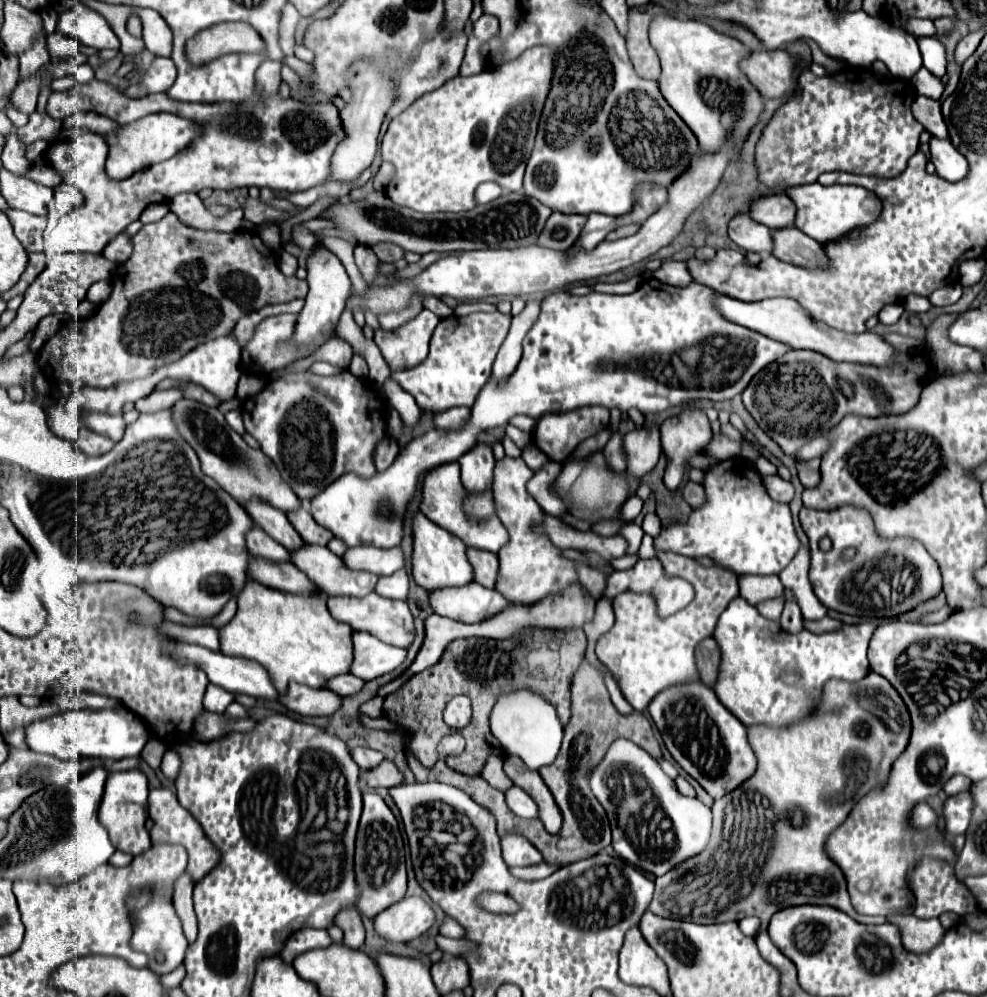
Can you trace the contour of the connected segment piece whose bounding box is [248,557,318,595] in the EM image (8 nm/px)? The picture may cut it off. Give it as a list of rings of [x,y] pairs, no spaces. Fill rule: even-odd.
[[[250,557],[248,571],[254,581],[278,591],[302,595],[318,593],[316,583],[296,565],[272,565],[272,561],[260,561],[260,557]]]

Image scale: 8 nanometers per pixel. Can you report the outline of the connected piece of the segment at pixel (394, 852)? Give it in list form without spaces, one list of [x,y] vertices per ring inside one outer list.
[[[364,793],[364,809],[358,827],[358,841],[356,841],[356,881],[360,881],[360,905],[358,909],[368,915],[376,917],[388,905],[400,901],[406,893],[406,857],[404,857],[404,841],[398,827],[398,821],[390,807],[378,793]]]

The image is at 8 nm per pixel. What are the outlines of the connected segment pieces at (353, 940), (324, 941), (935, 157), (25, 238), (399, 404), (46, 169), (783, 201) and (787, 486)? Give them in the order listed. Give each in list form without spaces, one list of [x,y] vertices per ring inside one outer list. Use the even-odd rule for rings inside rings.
[[[348,909],[348,913],[340,913],[340,921],[336,921],[336,925],[344,931],[342,943],[346,947],[360,949],[364,945],[364,925],[358,909]]]
[[[300,929],[300,933],[294,933],[288,941],[288,945],[280,951],[280,959],[288,965],[292,965],[292,961],[296,959],[296,955],[310,951],[310,949],[318,949],[318,947],[328,947],[332,945],[332,937],[328,935],[326,929]]]
[[[930,139],[930,161],[936,165],[936,175],[950,183],[958,183],[968,175],[968,161],[956,151],[950,139]]]
[[[8,207],[4,211],[14,227],[14,235],[24,245],[26,251],[44,251],[42,249],[42,231],[46,227],[46,217],[38,217],[20,209]]]
[[[390,377],[388,381],[384,381],[384,385],[382,385],[382,395],[388,399],[388,403],[390,403],[394,409],[398,409],[402,421],[404,421],[408,427],[414,427],[414,425],[420,421],[422,411],[420,411],[420,407],[416,405],[414,397],[408,395],[392,377]]]
[[[32,165],[32,169],[28,171],[26,177],[32,179],[32,181],[36,181],[36,183],[48,185],[48,187],[56,187],[56,185],[62,181],[57,171],[54,171],[54,168],[49,165],[43,166],[43,168],[38,168],[36,165]]]
[[[780,193],[776,197],[756,201],[756,205],[752,205],[750,217],[762,225],[768,225],[770,229],[792,227],[796,221],[796,205],[788,195]]]
[[[768,475],[768,479],[764,479],[764,487],[766,493],[778,503],[790,503],[794,499],[794,485],[784,481],[780,475]]]

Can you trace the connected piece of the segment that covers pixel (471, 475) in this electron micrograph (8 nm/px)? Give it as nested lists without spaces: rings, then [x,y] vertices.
[[[476,445],[458,459],[462,467],[462,485],[470,493],[490,491],[494,485],[494,453],[488,445]]]

